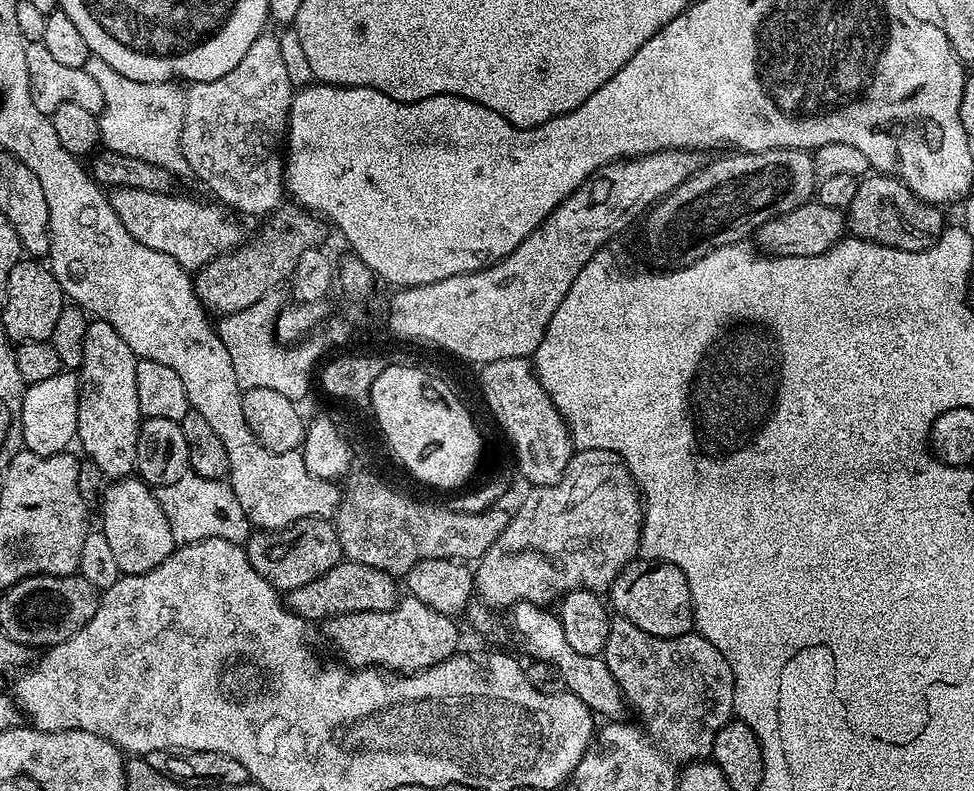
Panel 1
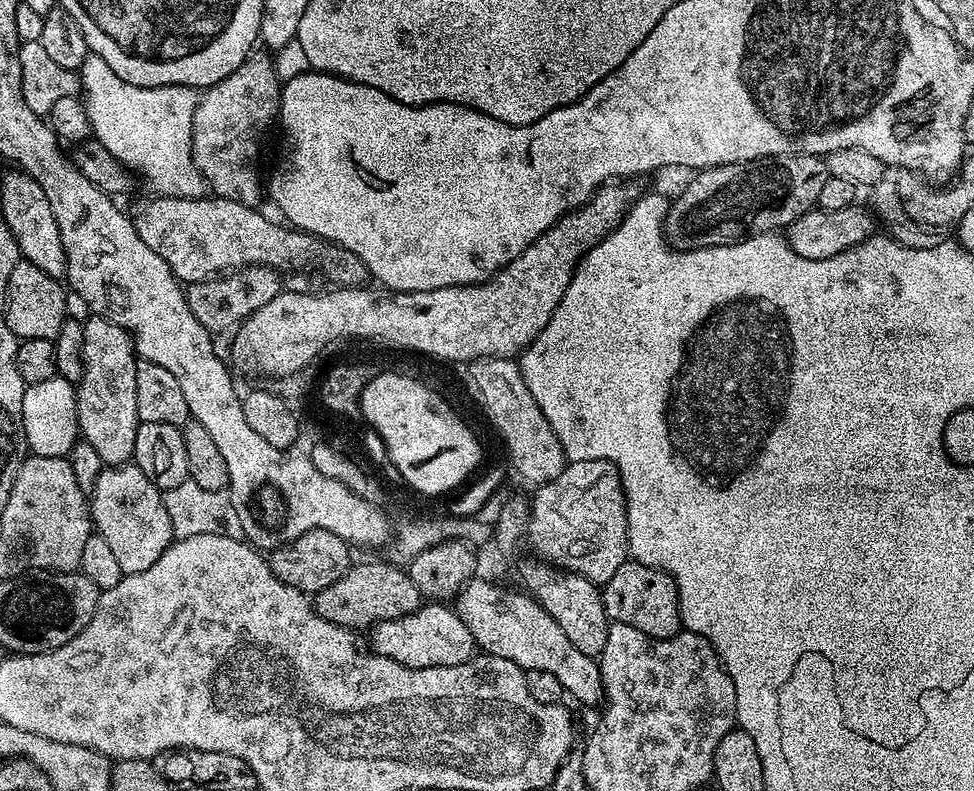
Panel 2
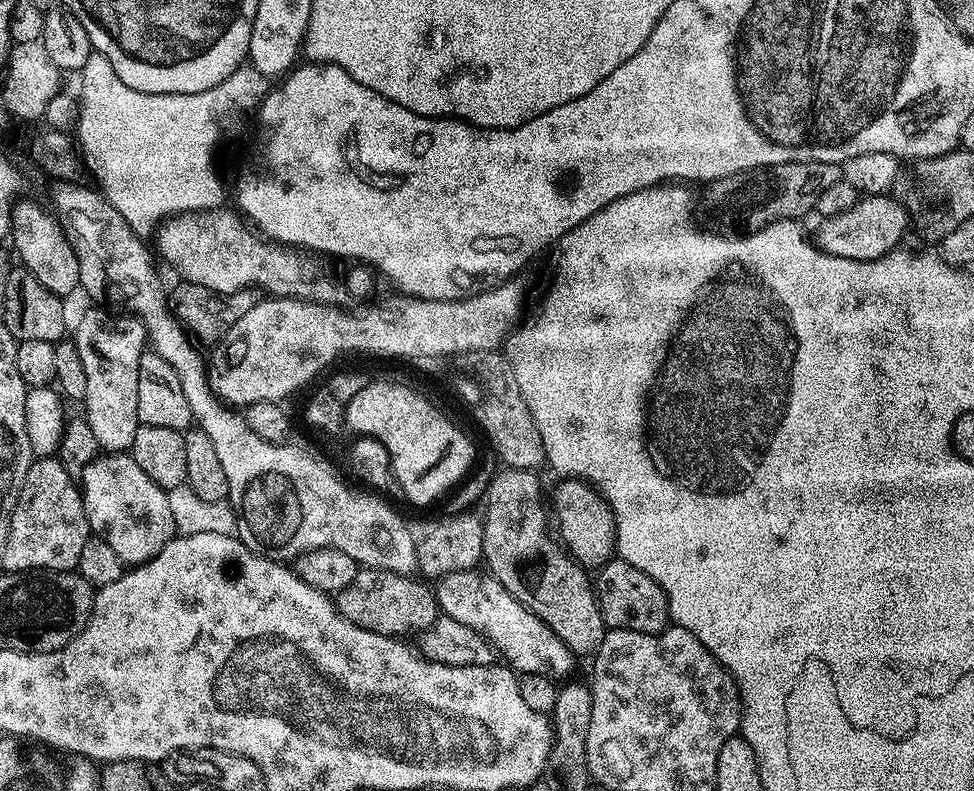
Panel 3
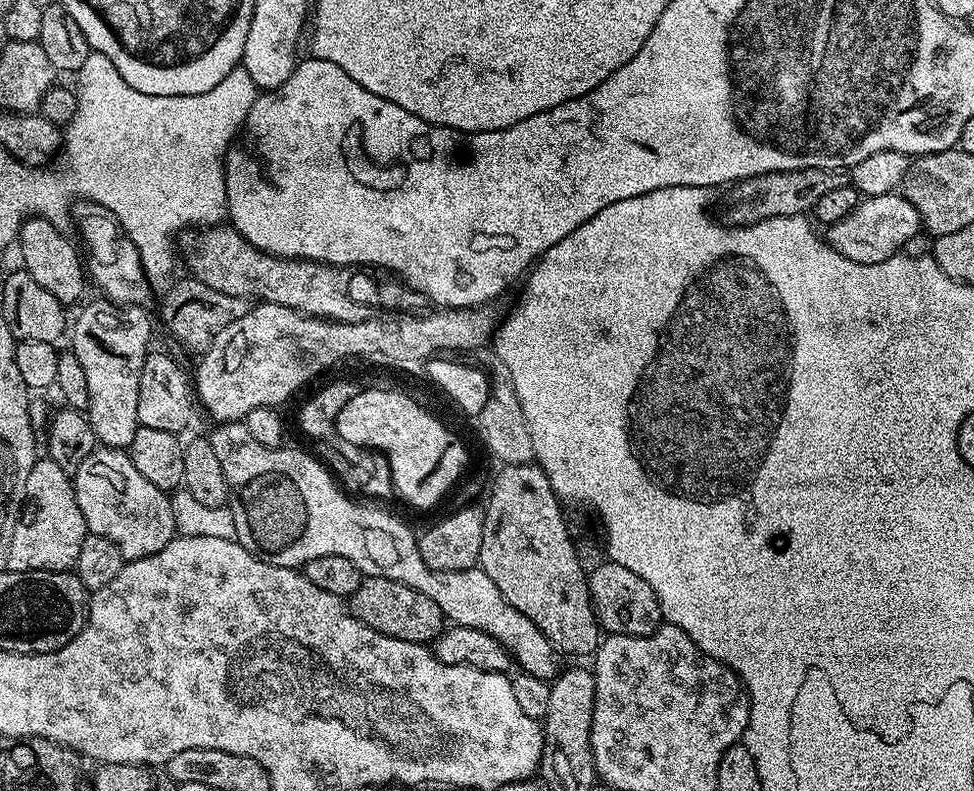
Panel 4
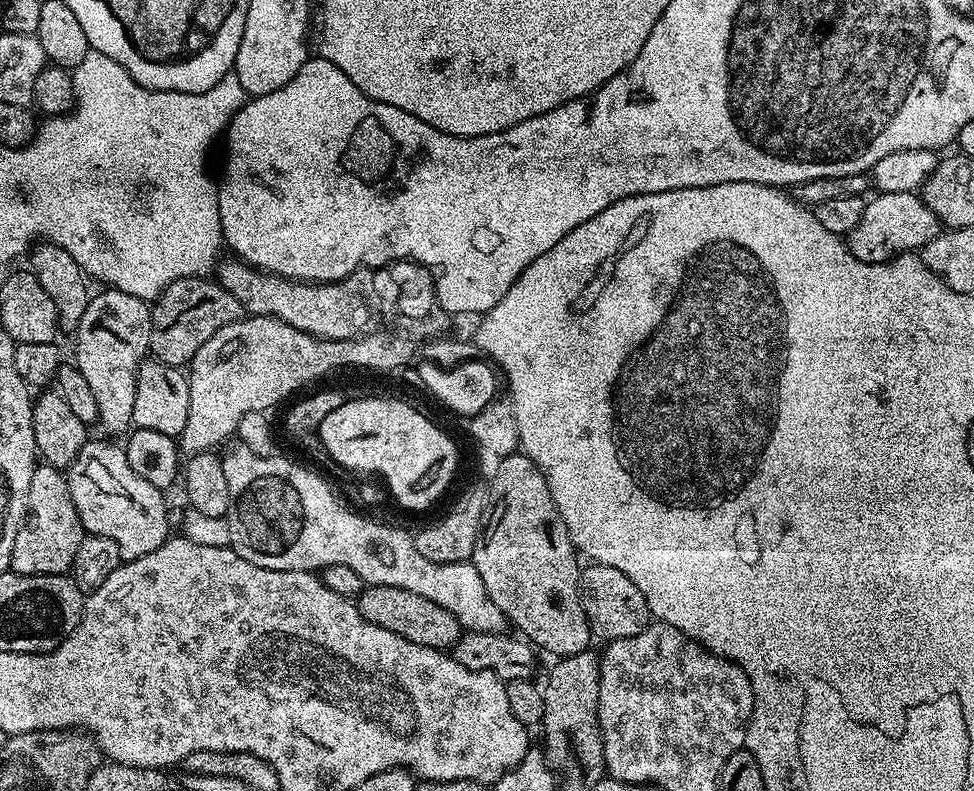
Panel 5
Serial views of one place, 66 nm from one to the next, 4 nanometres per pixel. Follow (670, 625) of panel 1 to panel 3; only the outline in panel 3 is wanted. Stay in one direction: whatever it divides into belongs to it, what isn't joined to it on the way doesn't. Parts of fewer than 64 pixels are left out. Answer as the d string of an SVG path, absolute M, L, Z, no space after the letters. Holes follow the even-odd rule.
M613 558L594 576L596 601L608 628L629 628L642 634L654 634L669 627L668 599L658 582L642 570L630 566L630 562Z

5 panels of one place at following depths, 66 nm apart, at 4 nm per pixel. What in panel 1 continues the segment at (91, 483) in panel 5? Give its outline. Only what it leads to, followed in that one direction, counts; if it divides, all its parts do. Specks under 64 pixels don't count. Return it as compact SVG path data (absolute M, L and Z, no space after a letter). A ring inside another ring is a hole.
M125 478L111 481L102 493L98 511L100 511L101 518L104 519L102 531L106 534L106 542L110 542L114 559L118 561L118 570L121 574L125 576L146 574L150 570L157 568L162 562L166 562L168 555L173 552L174 541L168 519L160 504L156 501L153 489L145 484L143 480Z

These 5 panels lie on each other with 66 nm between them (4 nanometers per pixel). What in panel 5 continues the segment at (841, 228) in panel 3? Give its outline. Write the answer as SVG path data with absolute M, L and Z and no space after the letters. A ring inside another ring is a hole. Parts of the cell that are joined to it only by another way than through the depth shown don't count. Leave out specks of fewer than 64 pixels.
M882 192L873 197L868 200L862 222L855 224L846 237L848 249L854 254L854 258L871 264L881 264L895 256L915 253L941 231L940 221L916 192Z

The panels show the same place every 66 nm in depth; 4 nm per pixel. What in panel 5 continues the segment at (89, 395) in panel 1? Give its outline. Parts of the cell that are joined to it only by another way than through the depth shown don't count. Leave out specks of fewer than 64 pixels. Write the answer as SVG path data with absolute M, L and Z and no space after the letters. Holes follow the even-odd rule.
M105 287L91 297L86 306L86 314L82 314L82 322L78 322L74 333L76 339L76 359L74 365L86 378L95 401L98 402L98 424L108 432L127 433L133 427L134 390L136 375L142 361L149 355L150 334L152 333L152 309L149 301L139 300L117 288Z

